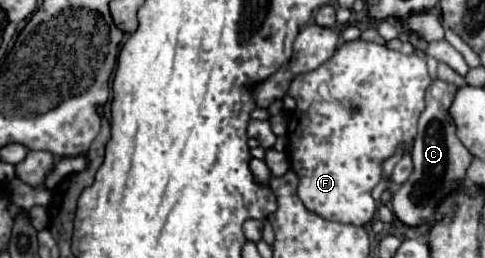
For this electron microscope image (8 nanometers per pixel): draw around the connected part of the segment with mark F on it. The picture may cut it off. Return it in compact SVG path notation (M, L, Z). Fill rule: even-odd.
M363 39L345 41L319 69L297 75L289 87L289 95L297 101L287 137L287 155L291 171L299 177L299 199L303 205L321 215L323 219L351 225L365 225L375 215L375 201L371 189L381 181L381 163L395 155L397 147L409 145L417 135L417 119L425 107L425 91L431 79L425 59L417 55L403 55L387 49L385 45L369 43Z

